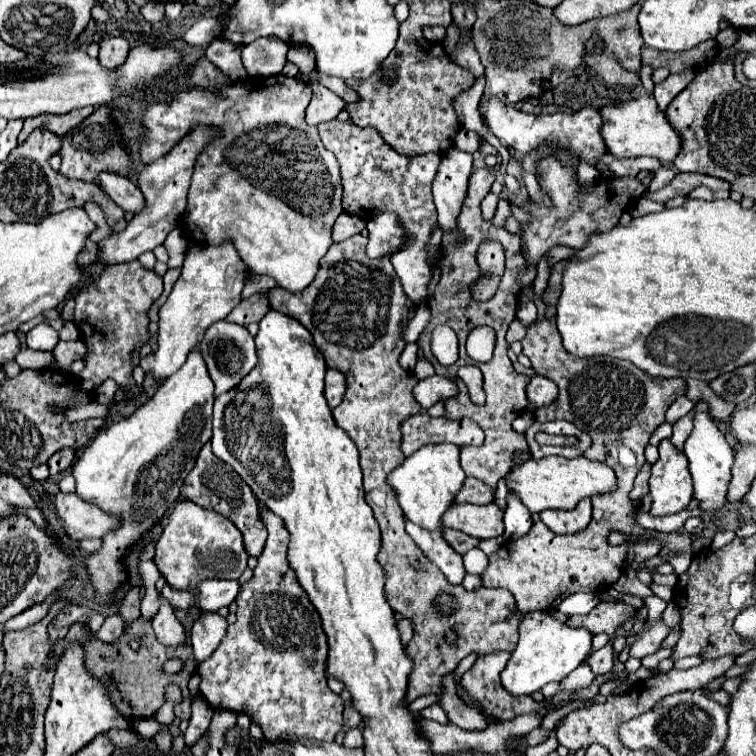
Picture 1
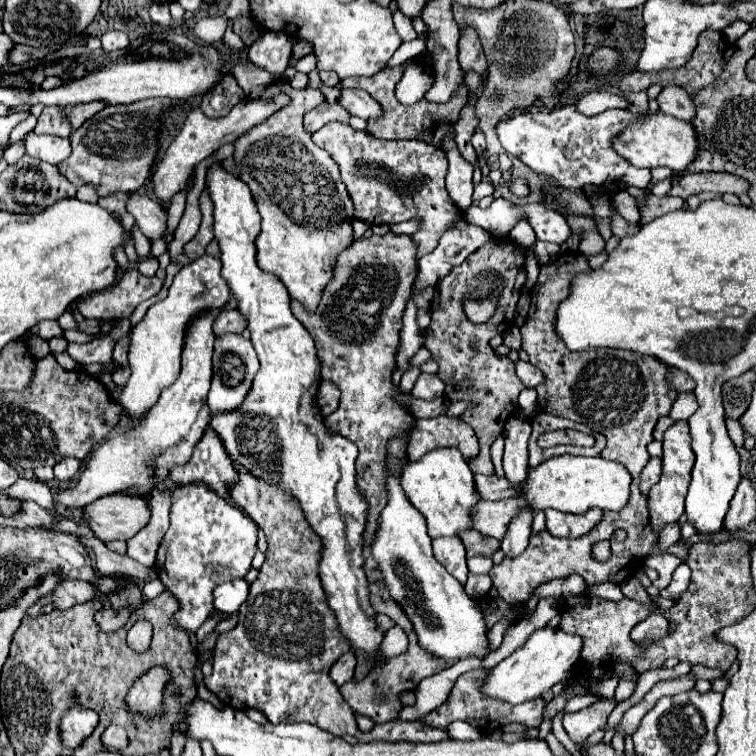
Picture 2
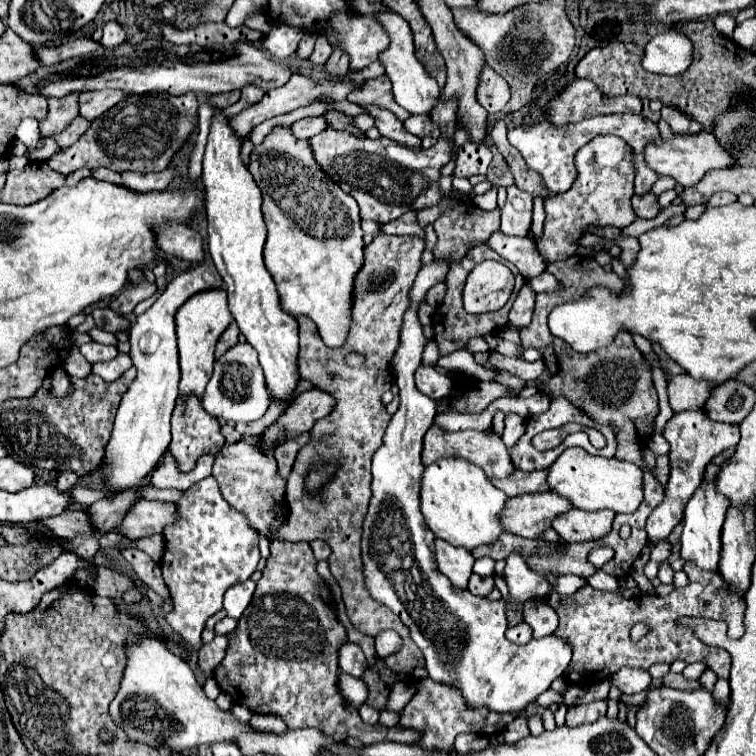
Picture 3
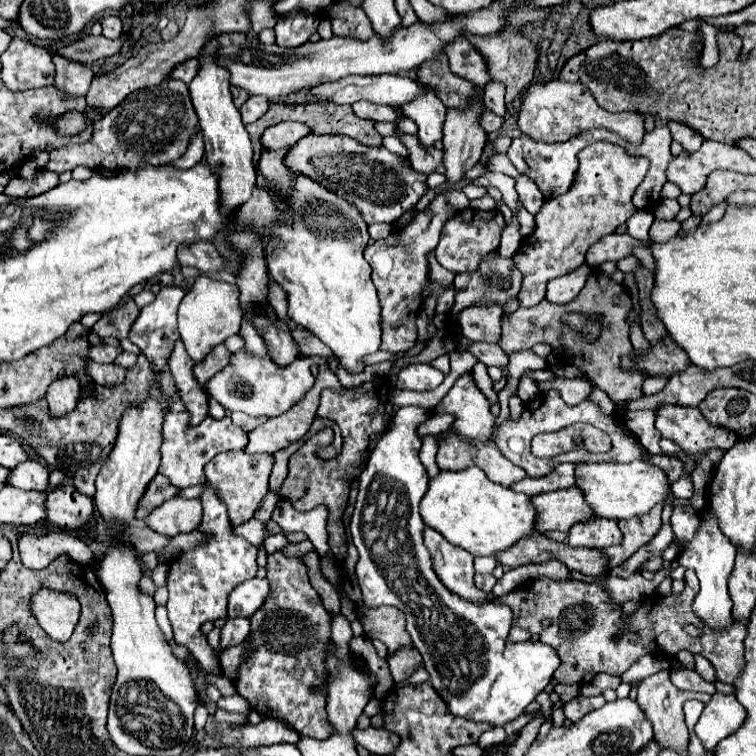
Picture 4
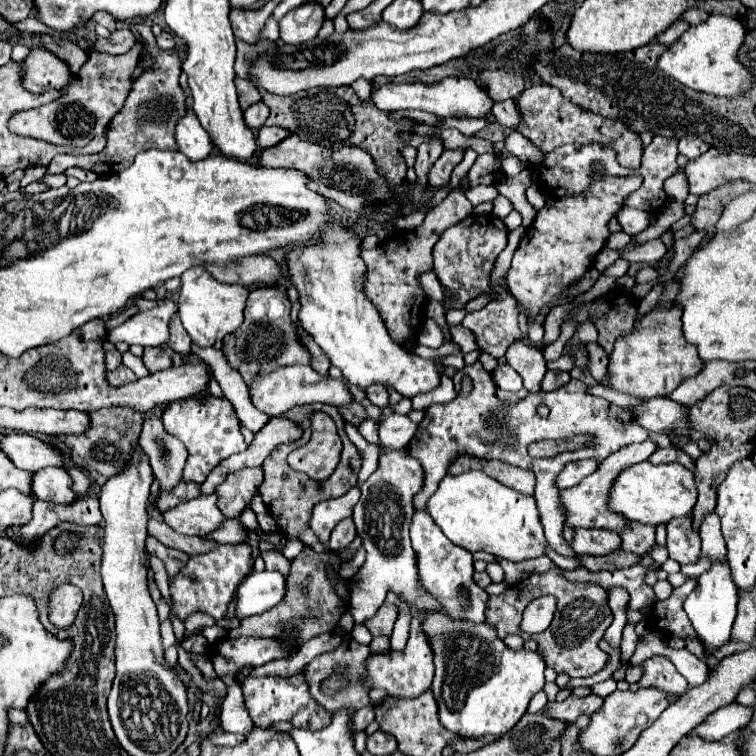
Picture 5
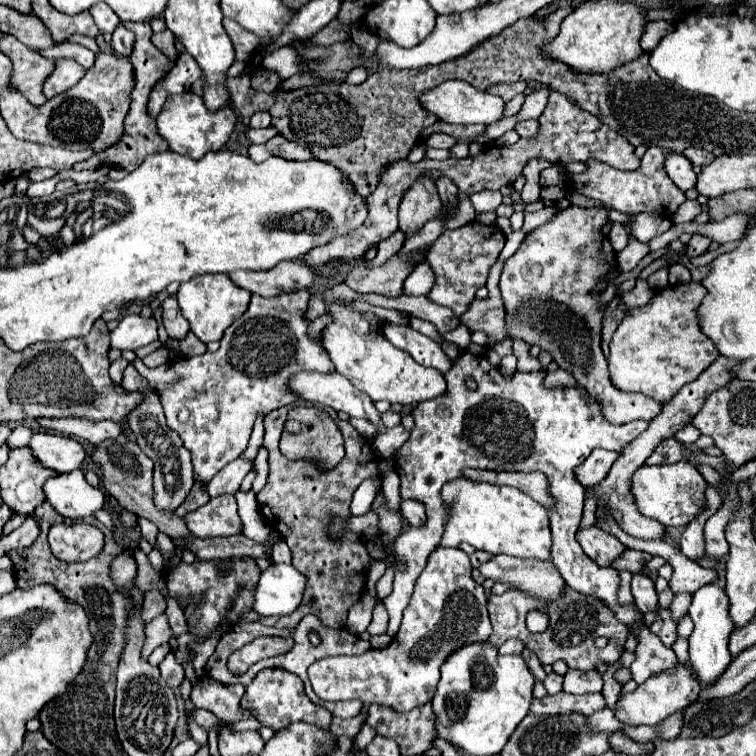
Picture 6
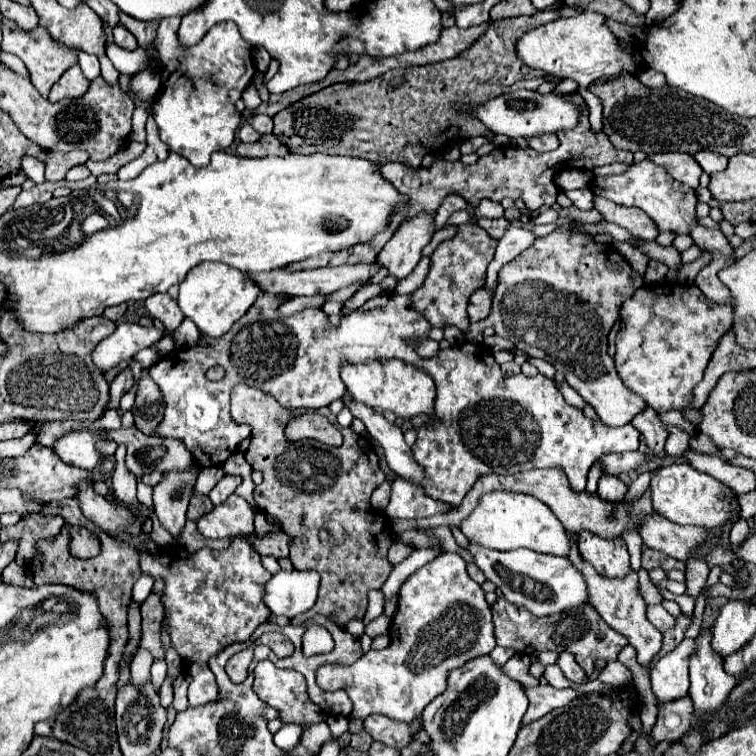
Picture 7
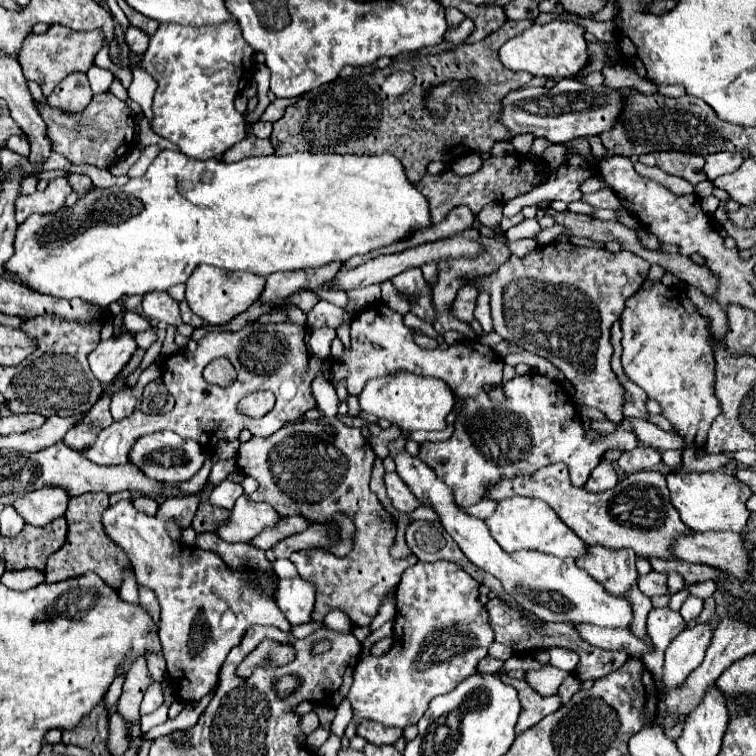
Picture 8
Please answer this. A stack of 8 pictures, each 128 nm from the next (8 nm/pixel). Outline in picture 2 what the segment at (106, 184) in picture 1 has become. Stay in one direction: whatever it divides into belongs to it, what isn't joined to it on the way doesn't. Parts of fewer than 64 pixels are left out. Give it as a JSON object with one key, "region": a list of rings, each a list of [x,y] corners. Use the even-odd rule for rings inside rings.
{"region":[[[138,192],[130,194],[128,212],[134,216],[142,234],[150,240],[164,240],[168,232],[168,214],[166,210],[150,196],[140,196]]]}

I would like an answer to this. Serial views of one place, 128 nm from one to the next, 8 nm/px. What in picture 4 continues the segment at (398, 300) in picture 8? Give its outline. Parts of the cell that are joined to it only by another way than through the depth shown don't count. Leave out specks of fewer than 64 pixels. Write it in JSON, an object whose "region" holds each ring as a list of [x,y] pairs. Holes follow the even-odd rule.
{"region":[[[466,208],[460,214],[456,214],[454,218],[450,218],[444,225],[438,248],[436,248],[436,260],[452,274],[474,272],[474,270],[478,270],[480,262],[488,254],[498,252],[502,230],[504,230],[502,212],[498,212],[498,210],[482,212],[482,210]],[[474,304],[464,308],[458,314],[458,326],[462,334],[470,340],[484,340],[494,344],[500,336],[500,318],[502,318],[500,304]]]}

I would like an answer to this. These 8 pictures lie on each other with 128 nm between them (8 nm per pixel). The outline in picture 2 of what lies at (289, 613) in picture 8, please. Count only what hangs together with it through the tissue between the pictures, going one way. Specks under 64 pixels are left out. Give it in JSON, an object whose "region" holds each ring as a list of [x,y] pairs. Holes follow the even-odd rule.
{"region":[[[232,580],[232,582],[216,586],[214,608],[220,612],[226,612],[226,614],[234,614],[246,602],[246,598],[248,598],[248,582]]]}

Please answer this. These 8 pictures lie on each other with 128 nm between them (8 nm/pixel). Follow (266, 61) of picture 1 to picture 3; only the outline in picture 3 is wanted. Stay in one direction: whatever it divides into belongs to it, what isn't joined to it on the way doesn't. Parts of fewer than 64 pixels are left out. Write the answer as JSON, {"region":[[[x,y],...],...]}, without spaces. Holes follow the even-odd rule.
{"region":[[[274,24],[270,34],[264,38],[264,48],[270,56],[276,56],[276,60],[284,60],[292,56],[304,36],[304,30],[294,28],[290,24]]]}

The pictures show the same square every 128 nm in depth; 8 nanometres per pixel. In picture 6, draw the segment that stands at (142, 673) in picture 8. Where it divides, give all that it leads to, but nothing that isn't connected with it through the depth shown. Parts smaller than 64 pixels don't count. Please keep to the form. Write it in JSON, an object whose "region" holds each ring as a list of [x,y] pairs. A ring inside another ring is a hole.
{"region":[[[160,614],[158,618],[154,618],[148,626],[146,626],[146,642],[142,646],[142,658],[146,660],[154,648],[158,648],[160,644],[164,644],[166,640],[170,640],[172,636],[172,630],[168,626],[168,618],[166,614]]]}

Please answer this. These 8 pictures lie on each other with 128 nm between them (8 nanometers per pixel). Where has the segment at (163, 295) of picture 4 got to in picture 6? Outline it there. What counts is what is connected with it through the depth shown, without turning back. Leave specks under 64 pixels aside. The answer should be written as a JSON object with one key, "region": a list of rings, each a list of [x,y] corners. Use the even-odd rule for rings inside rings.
{"region":[[[124,316],[110,334],[114,350],[138,350],[158,340],[158,322],[154,318]]]}

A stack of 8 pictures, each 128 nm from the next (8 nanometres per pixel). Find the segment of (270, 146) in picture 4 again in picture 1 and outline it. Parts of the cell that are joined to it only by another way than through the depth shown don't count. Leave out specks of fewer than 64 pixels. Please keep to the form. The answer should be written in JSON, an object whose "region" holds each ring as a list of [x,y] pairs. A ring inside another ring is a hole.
{"region":[[[312,82],[312,102],[306,110],[306,120],[310,126],[318,126],[320,122],[334,120],[346,108],[344,100],[340,100],[334,92],[330,92],[320,82]]]}

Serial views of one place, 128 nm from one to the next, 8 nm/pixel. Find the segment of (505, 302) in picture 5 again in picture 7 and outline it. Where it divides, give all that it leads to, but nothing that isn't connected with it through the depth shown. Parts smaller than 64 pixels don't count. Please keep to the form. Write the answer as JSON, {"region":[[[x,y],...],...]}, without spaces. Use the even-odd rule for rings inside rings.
{"region":[[[484,288],[476,290],[470,300],[468,300],[468,316],[470,322],[478,322],[484,320],[490,312],[490,304],[492,304],[492,292],[486,292]]]}

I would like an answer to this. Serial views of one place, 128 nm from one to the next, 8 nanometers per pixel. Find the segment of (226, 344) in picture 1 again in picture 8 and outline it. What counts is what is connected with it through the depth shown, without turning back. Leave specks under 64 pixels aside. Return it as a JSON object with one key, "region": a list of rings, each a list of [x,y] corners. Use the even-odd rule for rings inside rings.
{"region":[[[408,452],[394,456],[394,462],[400,478],[406,482],[406,486],[412,490],[422,506],[432,508],[440,516],[440,524],[454,538],[466,558],[478,568],[484,568],[486,572],[496,576],[504,584],[504,590],[526,610],[534,612],[546,622],[588,622],[604,628],[630,628],[634,620],[632,604],[626,598],[608,594],[588,572],[578,568],[572,558],[558,558],[532,550],[518,550],[512,554],[504,552],[492,538],[484,520],[462,510],[454,500],[452,488],[444,486],[428,464],[424,464],[420,458],[412,458]]]}

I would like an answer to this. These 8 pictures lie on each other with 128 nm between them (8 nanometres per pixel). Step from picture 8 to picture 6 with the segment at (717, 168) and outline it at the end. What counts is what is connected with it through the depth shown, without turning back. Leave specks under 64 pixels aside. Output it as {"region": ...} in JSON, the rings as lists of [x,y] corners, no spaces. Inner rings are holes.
{"region":[[[686,148],[684,152],[682,152],[694,166],[704,166],[704,164],[710,164],[710,162],[714,162],[714,154],[712,152],[708,152],[708,150],[702,150],[702,148]]]}

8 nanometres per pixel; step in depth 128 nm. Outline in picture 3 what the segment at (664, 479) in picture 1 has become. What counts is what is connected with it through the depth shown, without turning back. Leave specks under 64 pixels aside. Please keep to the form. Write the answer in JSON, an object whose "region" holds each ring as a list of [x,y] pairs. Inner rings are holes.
{"region":[[[686,410],[686,412],[676,412],[666,422],[662,436],[670,444],[668,456],[670,456],[670,468],[672,470],[670,470],[670,480],[668,480],[666,492],[664,492],[666,498],[662,500],[660,508],[656,508],[656,512],[652,512],[652,516],[648,518],[646,532],[648,532],[648,540],[652,542],[660,542],[660,540],[668,538],[668,534],[674,530],[674,526],[682,520],[686,500],[692,498],[694,490],[702,482],[702,474],[704,474],[706,464],[714,456],[724,452],[726,448],[736,446],[740,440],[740,430],[736,424],[724,424],[724,422],[708,420],[702,410]]]}

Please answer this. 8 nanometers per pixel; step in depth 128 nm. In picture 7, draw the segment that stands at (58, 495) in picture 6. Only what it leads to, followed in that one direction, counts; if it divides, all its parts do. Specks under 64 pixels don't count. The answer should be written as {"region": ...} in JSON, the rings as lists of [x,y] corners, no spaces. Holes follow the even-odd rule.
{"region":[[[90,484],[80,488],[80,506],[84,516],[110,534],[114,540],[136,548],[140,558],[140,570],[154,580],[164,580],[164,614],[166,614],[166,634],[170,636],[170,646],[184,660],[184,672],[192,678],[188,686],[190,706],[200,706],[216,700],[218,686],[216,678],[208,666],[208,660],[222,652],[234,642],[244,642],[250,634],[264,622],[270,620],[272,612],[264,602],[264,588],[272,574],[262,566],[260,554],[254,550],[252,542],[244,536],[232,540],[228,550],[198,550],[194,554],[186,552],[182,546],[156,546],[154,552],[146,548],[152,536],[142,530],[142,520],[120,500],[108,502],[96,496]],[[140,522],[140,534],[132,536],[124,528]]]}

